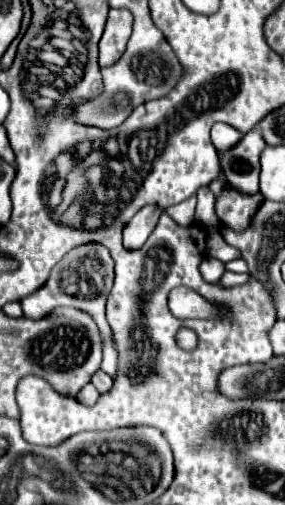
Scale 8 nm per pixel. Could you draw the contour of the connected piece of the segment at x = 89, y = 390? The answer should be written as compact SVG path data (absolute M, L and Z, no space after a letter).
M90 382L87 385L85 385L81 391L79 391L79 395L77 395L77 401L81 401L83 405L91 405L97 402L97 399L99 398L99 392L93 384Z

